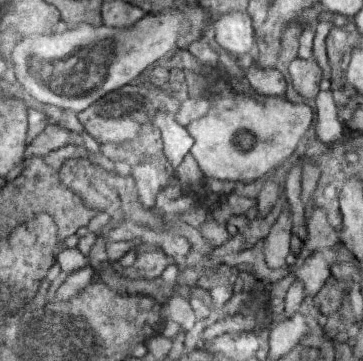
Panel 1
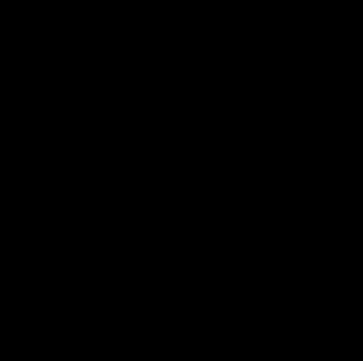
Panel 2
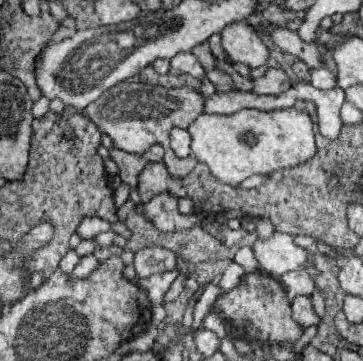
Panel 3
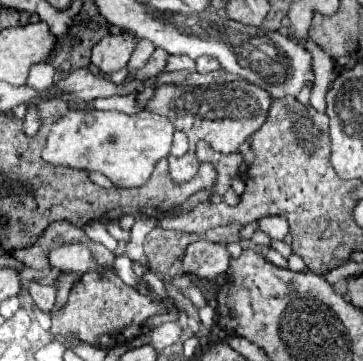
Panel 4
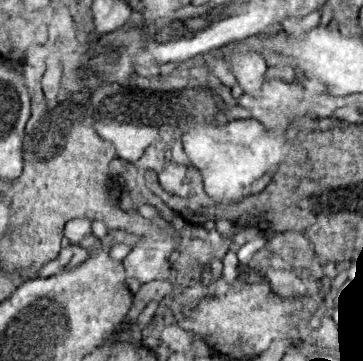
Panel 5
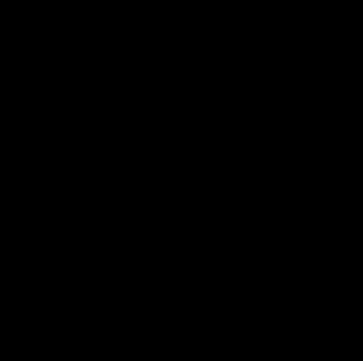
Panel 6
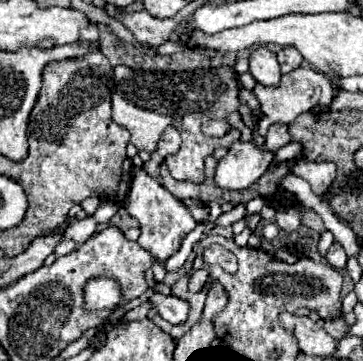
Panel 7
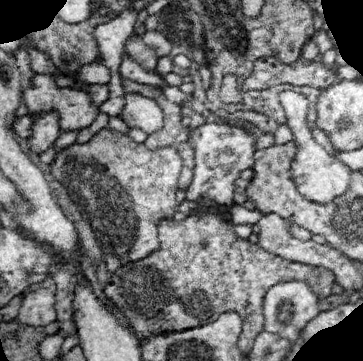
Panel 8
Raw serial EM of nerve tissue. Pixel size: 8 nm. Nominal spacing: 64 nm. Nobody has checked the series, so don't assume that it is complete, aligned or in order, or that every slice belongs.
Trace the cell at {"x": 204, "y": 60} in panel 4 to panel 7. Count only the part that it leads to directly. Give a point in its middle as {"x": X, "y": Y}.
{"x": 146, "y": 30}

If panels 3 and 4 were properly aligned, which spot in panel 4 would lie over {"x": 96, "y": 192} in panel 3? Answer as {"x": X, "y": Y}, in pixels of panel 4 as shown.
{"x": 266, "y": 192}

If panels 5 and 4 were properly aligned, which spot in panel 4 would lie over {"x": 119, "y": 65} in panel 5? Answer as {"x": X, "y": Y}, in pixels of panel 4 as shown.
{"x": 237, "y": 59}

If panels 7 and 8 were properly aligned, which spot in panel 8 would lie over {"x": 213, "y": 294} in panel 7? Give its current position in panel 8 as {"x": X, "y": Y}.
{"x": 265, "y": 78}

